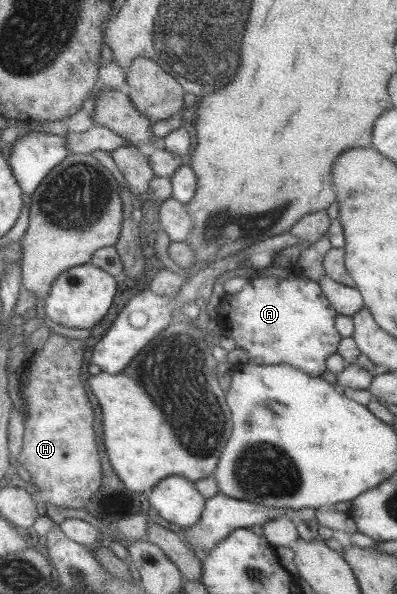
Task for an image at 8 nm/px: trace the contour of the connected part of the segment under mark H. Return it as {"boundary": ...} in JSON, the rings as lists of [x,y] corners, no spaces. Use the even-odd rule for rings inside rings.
{"boundary":[[[52,333],[43,349],[29,361],[25,369],[25,401],[29,412],[24,423],[23,448],[17,457],[17,463],[29,471],[37,488],[41,490],[44,503],[66,508],[86,507],[102,481],[100,451],[96,447],[94,433],[94,411],[84,385],[80,382],[82,353],[84,345],[80,341]]]}

